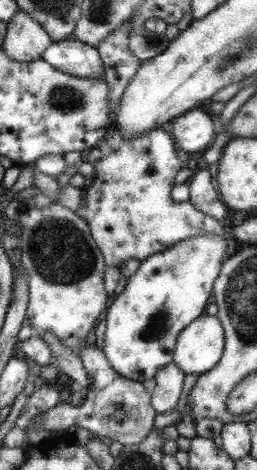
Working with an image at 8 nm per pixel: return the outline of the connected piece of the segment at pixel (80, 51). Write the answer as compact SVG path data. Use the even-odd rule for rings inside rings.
M76 38L52 42L41 58L60 72L70 73L72 76L105 76L99 50Z

